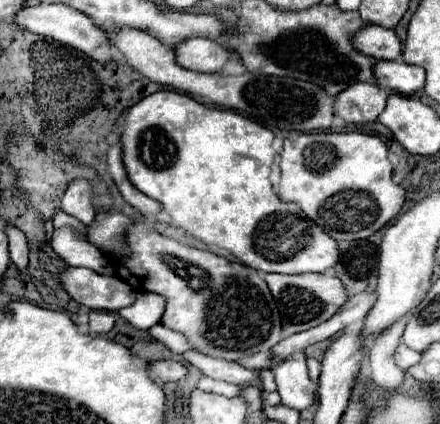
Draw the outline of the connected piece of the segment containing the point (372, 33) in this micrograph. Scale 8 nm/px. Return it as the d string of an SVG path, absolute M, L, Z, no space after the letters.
M367 24L353 36L355 50L375 60L395 60L401 54L401 42L393 30Z

